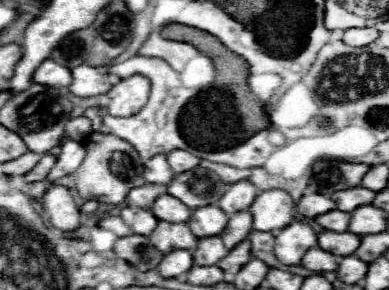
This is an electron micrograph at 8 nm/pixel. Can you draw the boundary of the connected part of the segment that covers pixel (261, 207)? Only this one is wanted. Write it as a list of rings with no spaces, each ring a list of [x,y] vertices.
[[[266,190],[256,196],[248,212],[254,218],[254,230],[280,232],[294,218],[294,200],[284,190]]]

